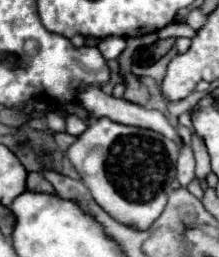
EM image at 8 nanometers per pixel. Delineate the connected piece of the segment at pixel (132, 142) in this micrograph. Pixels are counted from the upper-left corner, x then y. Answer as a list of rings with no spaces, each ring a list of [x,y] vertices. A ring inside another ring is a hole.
[[[94,119],[78,141],[68,149],[68,159],[90,189],[94,201],[116,221],[138,231],[150,229],[166,207],[166,183],[172,161],[178,157],[178,143],[160,133],[128,127],[110,119]]]

